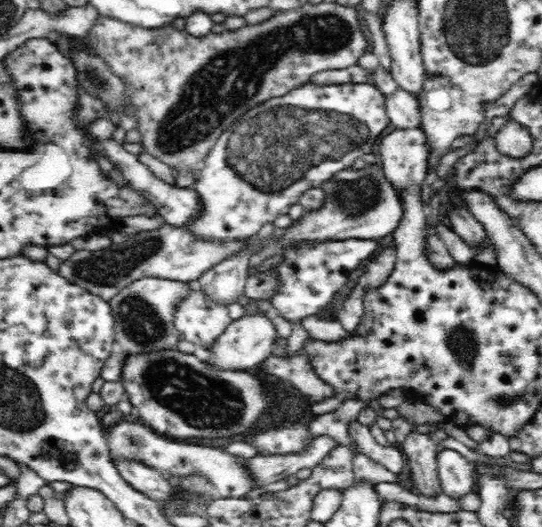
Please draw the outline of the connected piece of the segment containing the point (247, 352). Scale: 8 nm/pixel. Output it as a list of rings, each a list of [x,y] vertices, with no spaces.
[[[260,312],[244,315],[240,319],[232,320],[213,339],[208,347],[208,357],[204,361],[205,365],[211,369],[222,371],[242,371],[256,367],[266,356],[272,354],[274,343],[278,338],[278,333],[271,320]]]

